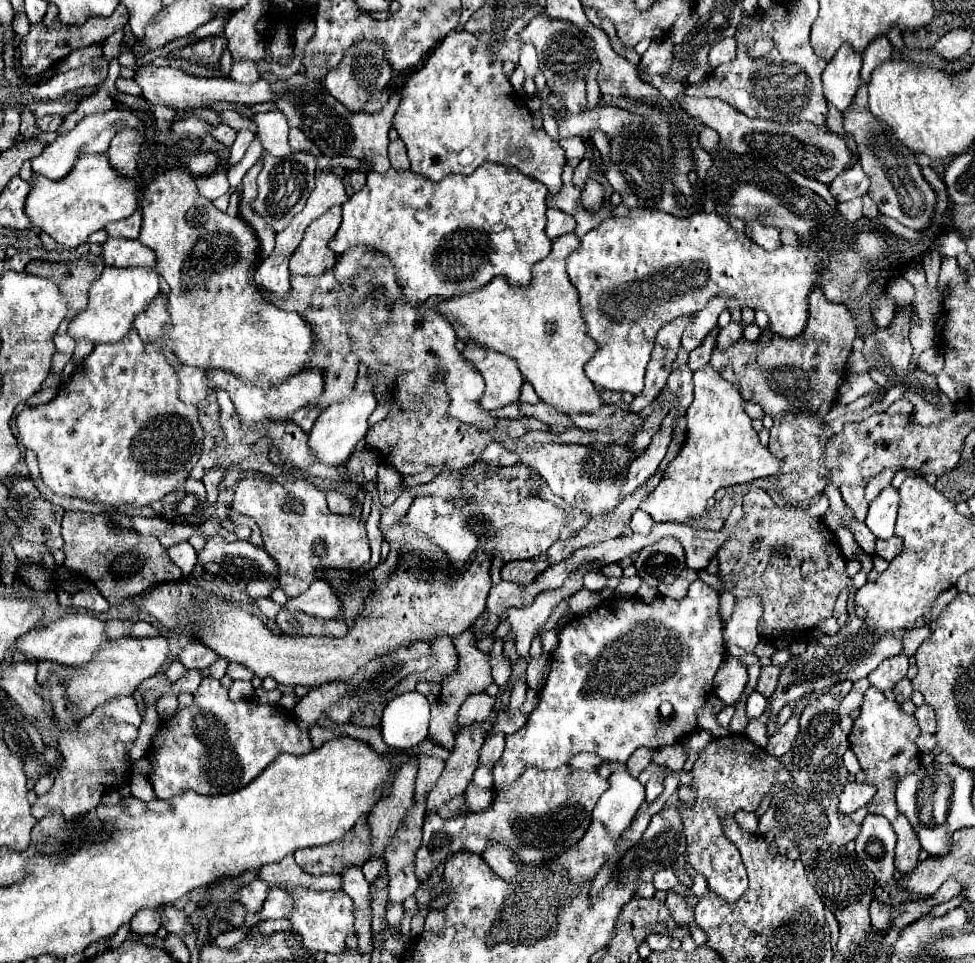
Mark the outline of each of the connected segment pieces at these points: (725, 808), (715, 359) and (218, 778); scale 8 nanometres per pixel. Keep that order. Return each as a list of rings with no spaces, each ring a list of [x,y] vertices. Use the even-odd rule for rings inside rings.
[[[729,734],[723,738],[715,738],[707,744],[705,750],[699,752],[699,758],[693,764],[693,792],[695,802],[689,806],[679,800],[677,812],[683,820],[683,830],[687,836],[687,864],[703,874],[711,892],[725,898],[727,902],[739,900],[747,890],[747,872],[741,862],[741,854],[727,840],[721,822],[729,816],[735,816],[737,810],[753,812],[759,808],[763,796],[777,782],[777,774],[785,770],[783,762],[771,754],[767,754],[761,746],[753,744],[747,736]]]
[[[813,288],[807,312],[807,326],[795,338],[783,338],[771,330],[763,330],[759,342],[741,338],[725,350],[715,348],[711,354],[711,366],[731,382],[745,400],[753,400],[773,418],[797,410],[817,412],[821,404],[833,404],[847,372],[845,364],[857,336],[851,310],[845,304],[829,302],[821,288]]]
[[[205,676],[203,684],[195,692],[195,702],[191,706],[179,708],[171,720],[165,720],[151,742],[149,760],[153,764],[149,772],[149,780],[155,788],[157,798],[171,800],[187,790],[197,794],[229,794],[241,790],[251,780],[255,780],[281,752],[289,754],[307,754],[311,746],[311,738],[307,730],[299,730],[293,716],[287,714],[281,706],[267,706],[257,700],[239,700],[231,702],[227,696],[227,688],[219,684],[219,680]]]

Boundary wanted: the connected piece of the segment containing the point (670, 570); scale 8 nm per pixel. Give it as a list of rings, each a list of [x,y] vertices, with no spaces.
[[[663,538],[639,552],[635,560],[637,574],[649,586],[657,586],[659,582],[671,584],[675,576],[681,574],[685,568],[685,554],[675,538]]]

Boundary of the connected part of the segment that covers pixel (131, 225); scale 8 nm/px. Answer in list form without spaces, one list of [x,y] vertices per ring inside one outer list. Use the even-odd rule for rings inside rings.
[[[135,210],[125,220],[117,220],[117,222],[107,224],[107,228],[105,228],[105,232],[113,238],[137,238],[139,230],[141,230],[141,212],[139,210]]]

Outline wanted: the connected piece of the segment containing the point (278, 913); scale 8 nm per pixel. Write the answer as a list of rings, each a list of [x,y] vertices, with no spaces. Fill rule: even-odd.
[[[271,888],[269,898],[263,904],[259,916],[263,920],[279,920],[287,918],[289,914],[291,914],[291,898],[287,896],[287,892],[283,888]]]

